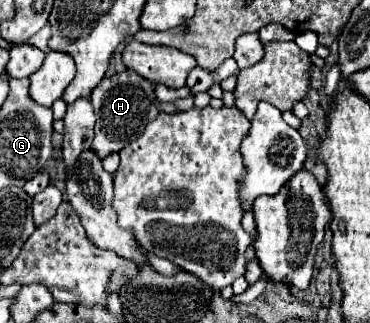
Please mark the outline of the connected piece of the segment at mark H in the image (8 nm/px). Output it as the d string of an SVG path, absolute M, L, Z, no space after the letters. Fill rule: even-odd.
M131 69L105 77L95 87L91 95L91 105L97 115L93 151L99 159L105 159L111 153L119 153L133 139L141 137L141 131L147 127L147 123L151 123L159 115L155 85Z

